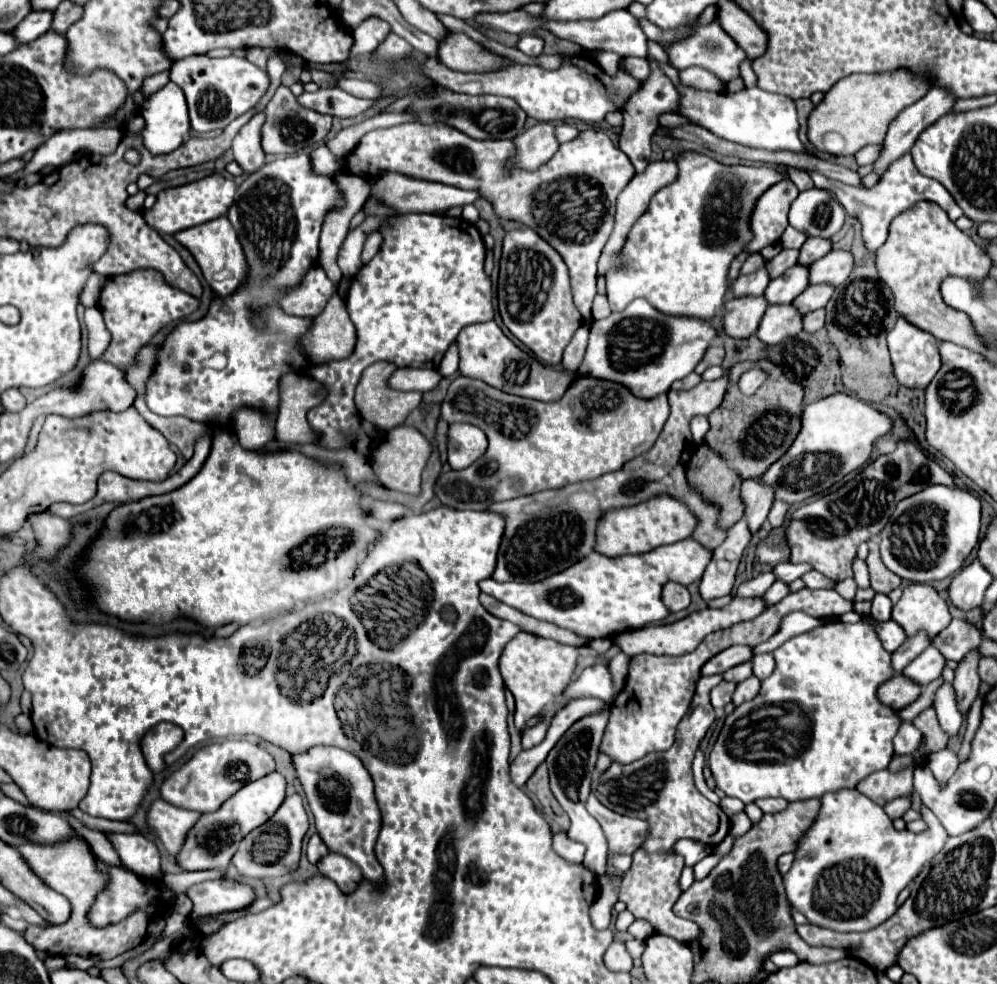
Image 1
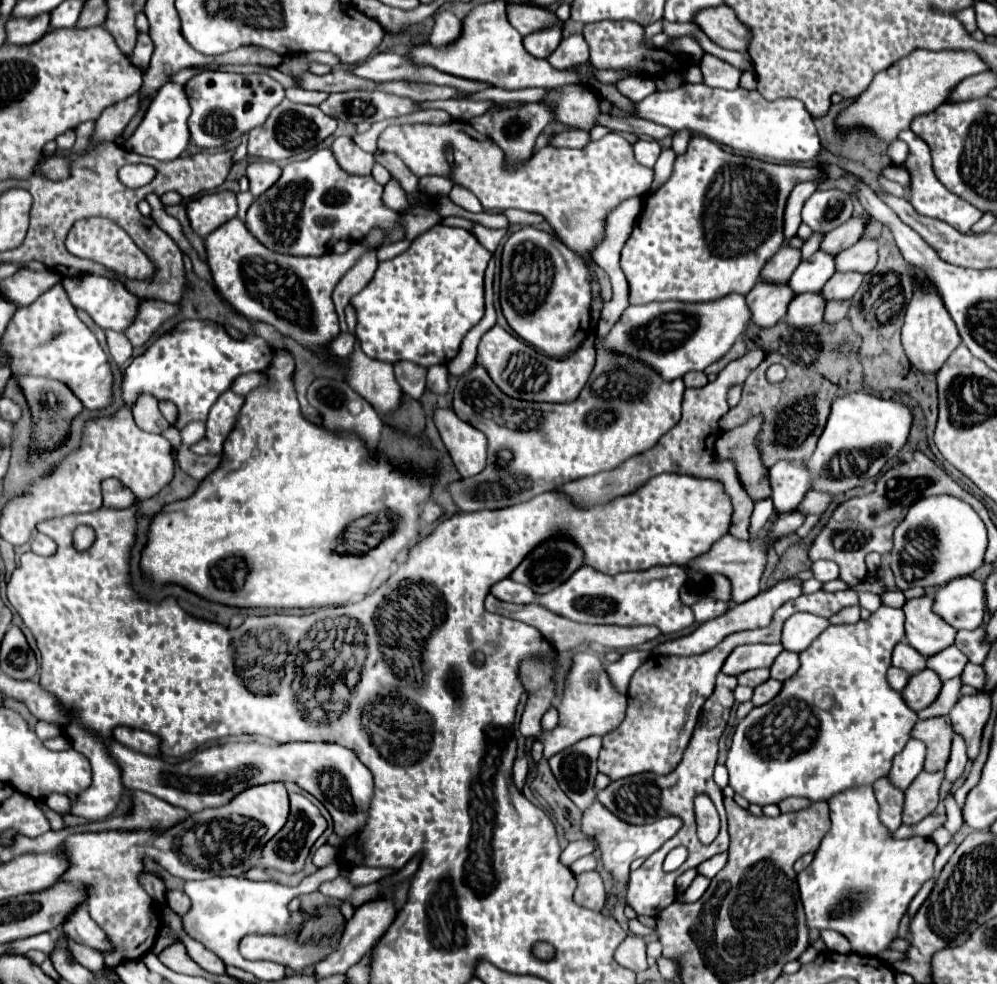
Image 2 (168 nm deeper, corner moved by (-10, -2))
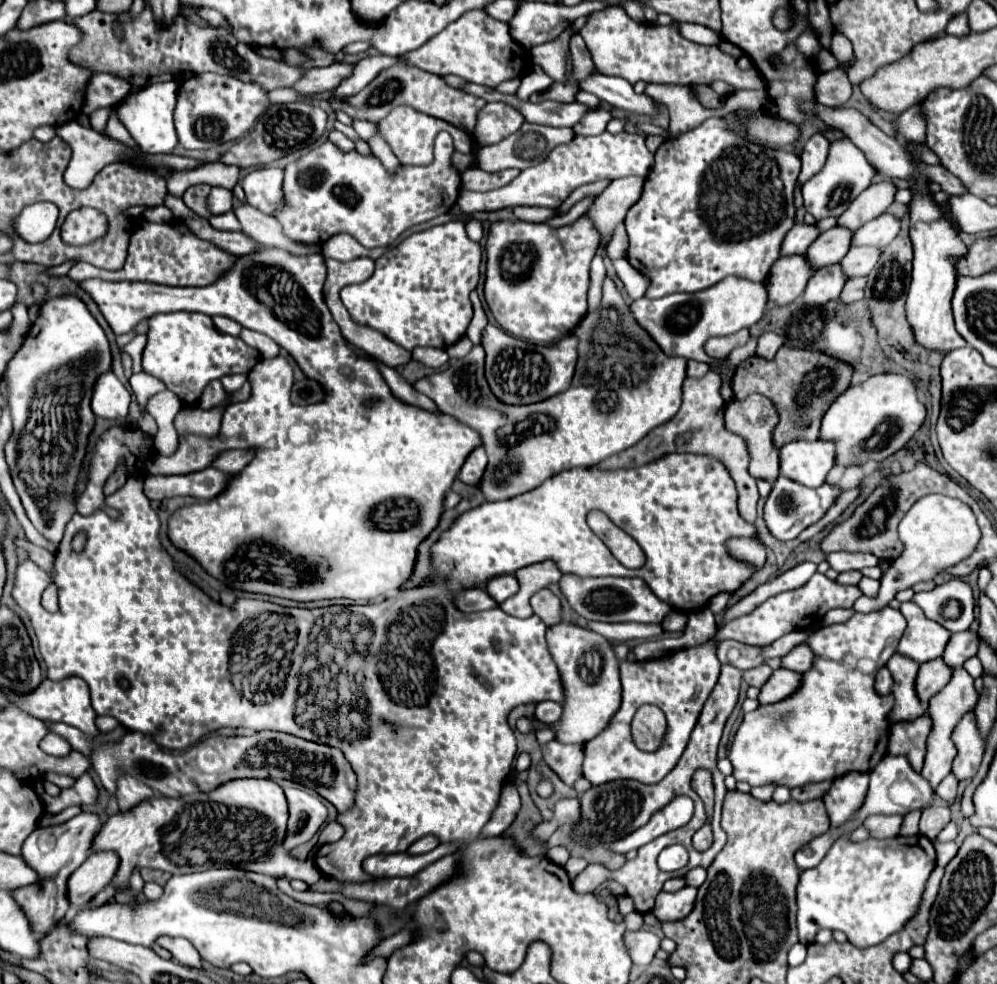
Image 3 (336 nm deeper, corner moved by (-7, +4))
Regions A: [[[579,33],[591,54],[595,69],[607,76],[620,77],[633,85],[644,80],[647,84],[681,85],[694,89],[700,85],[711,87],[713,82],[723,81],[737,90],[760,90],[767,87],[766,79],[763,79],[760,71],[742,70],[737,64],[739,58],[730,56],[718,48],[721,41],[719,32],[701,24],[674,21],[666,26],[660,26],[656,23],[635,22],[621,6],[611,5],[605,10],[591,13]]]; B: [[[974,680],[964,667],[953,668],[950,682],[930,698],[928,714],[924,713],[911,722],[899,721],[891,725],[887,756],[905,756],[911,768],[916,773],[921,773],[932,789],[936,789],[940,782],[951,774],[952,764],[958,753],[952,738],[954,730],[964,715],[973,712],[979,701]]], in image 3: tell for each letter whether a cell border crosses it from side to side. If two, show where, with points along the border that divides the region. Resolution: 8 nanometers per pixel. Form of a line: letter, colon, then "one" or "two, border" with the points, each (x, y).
A: two, border (677, 22), (677, 29), (687, 39), (703, 45), (712, 45), (714, 43), (717, 45)
B: two, border (928, 713), (932, 726), (925, 739), (925, 754), (921, 772)

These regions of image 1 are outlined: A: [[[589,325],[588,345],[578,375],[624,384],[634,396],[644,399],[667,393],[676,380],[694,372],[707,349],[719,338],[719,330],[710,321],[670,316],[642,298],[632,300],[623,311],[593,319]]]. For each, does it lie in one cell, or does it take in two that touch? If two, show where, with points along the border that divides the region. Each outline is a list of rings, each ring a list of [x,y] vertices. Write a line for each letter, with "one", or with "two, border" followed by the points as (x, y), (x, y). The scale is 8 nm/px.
A: one

